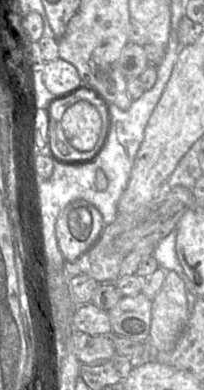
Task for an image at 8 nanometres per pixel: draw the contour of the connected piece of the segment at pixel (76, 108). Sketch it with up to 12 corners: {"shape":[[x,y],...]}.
{"shape":[[87,101],[63,114],[61,126],[68,143],[89,152],[103,141],[101,118]]}

